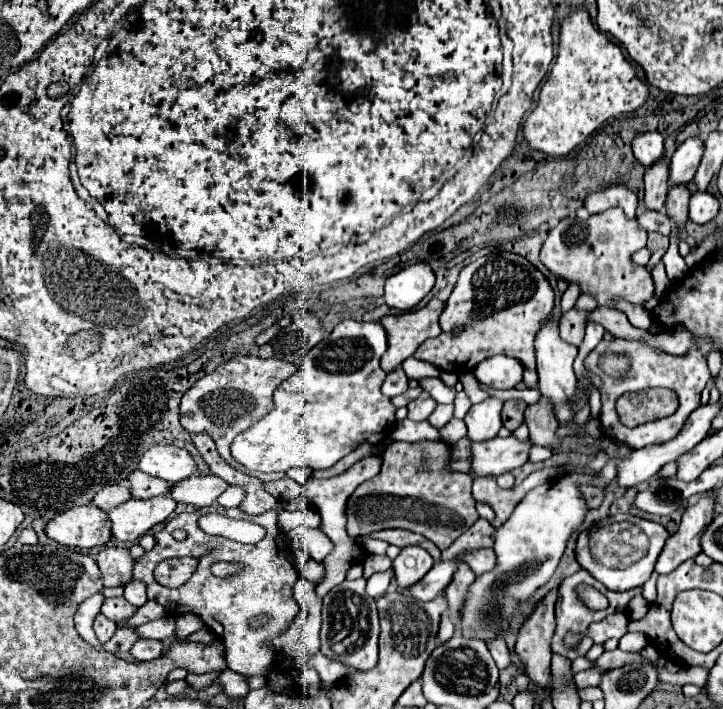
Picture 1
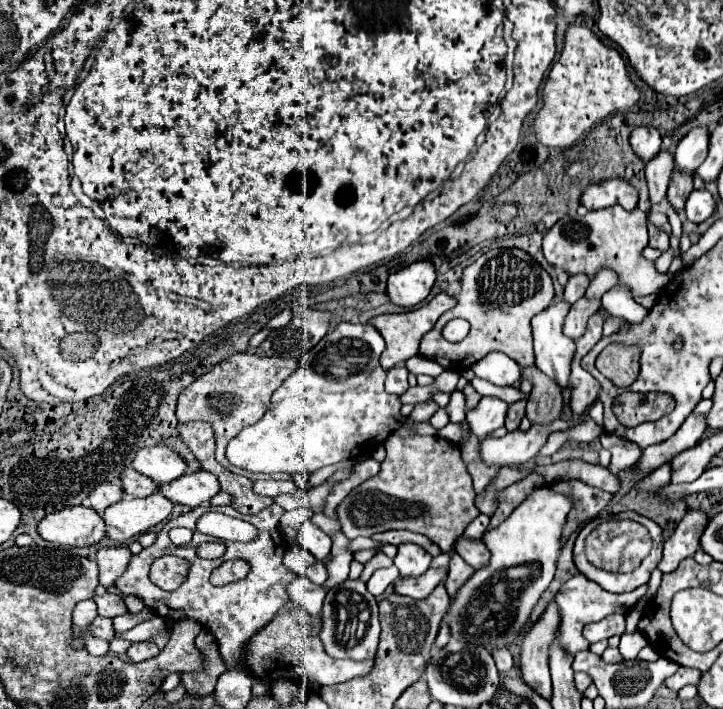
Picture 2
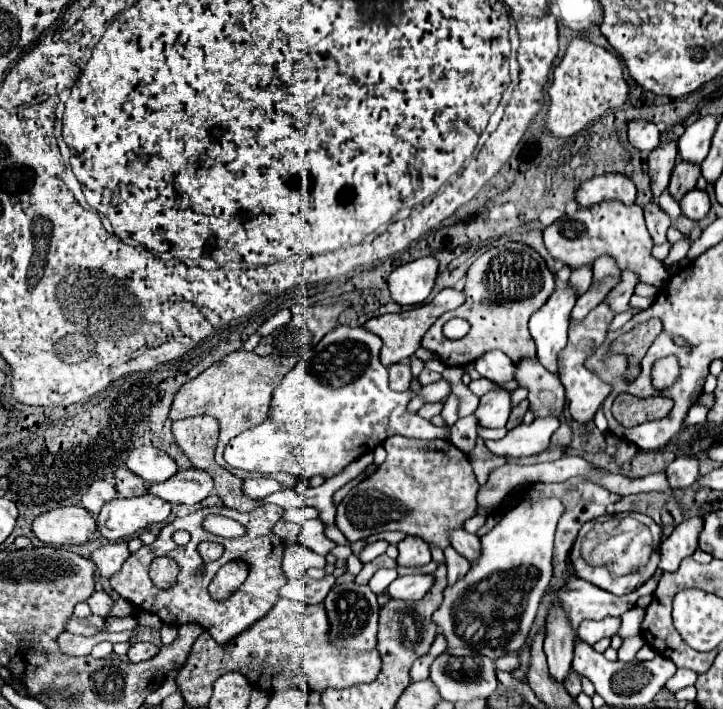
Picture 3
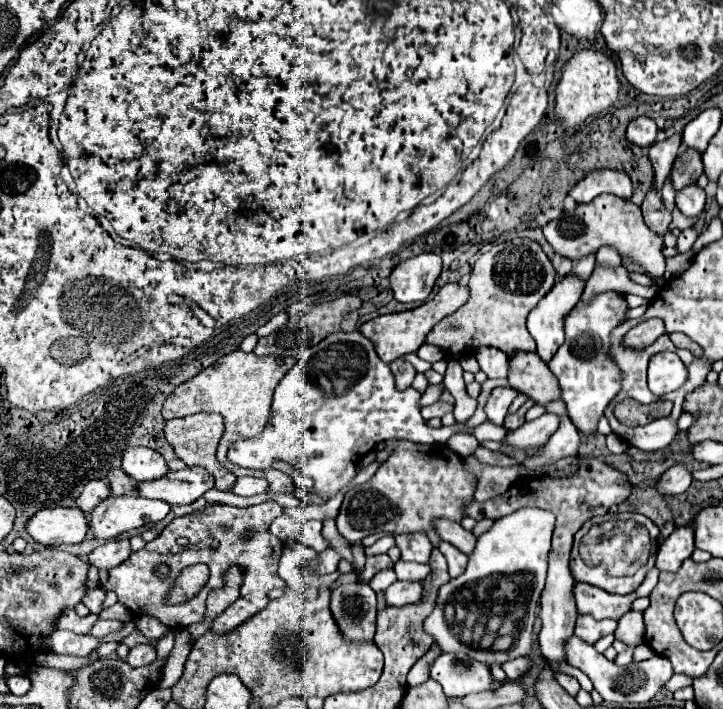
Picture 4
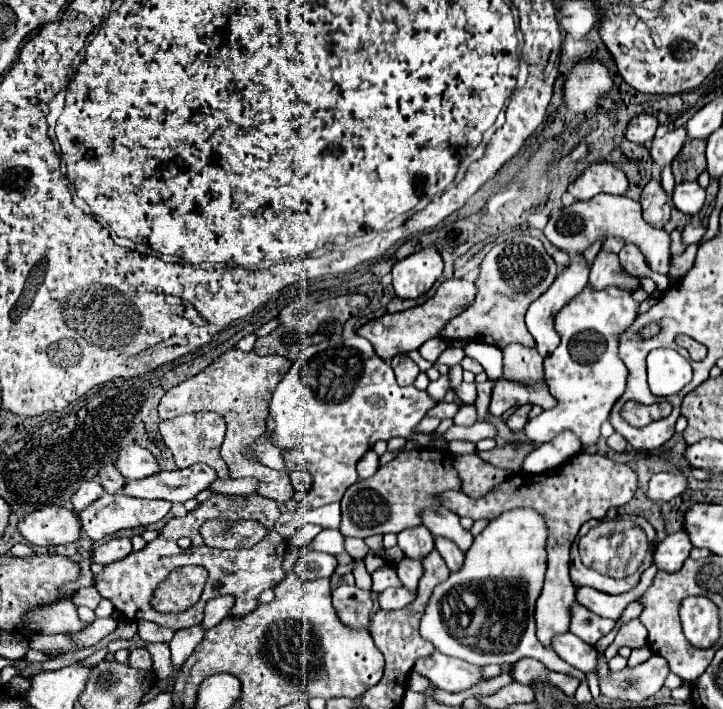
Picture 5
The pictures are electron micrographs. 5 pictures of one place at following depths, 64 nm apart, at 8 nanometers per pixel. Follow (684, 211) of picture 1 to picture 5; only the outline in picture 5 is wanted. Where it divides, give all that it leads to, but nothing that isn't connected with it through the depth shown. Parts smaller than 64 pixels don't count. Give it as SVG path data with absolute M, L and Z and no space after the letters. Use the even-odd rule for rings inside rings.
M686 140L680 154L672 160L672 172L676 182L696 180L706 170L706 140Z

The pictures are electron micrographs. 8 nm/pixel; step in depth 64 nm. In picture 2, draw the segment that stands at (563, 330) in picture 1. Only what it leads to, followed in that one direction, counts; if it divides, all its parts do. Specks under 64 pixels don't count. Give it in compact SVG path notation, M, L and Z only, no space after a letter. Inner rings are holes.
M580 298L578 302L572 304L568 316L566 316L566 324L564 324L564 334L570 336L573 340L584 334L587 321L601 308L601 300L588 298Z

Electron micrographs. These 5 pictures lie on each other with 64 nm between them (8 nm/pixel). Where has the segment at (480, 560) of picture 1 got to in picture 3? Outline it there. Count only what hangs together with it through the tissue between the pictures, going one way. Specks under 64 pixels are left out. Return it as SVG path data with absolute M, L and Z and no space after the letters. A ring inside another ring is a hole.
M458 528L456 532L450 530L450 544L470 562L480 554L480 538L476 534L468 534L464 528Z

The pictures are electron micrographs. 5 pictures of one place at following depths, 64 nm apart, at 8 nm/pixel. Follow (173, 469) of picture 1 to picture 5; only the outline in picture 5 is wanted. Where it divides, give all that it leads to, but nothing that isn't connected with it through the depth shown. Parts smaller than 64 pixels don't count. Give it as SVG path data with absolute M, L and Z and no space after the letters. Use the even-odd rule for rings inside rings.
M136 444L120 448L114 466L126 480L138 480L138 478L152 476L152 474L160 472L156 458L146 448L136 446Z

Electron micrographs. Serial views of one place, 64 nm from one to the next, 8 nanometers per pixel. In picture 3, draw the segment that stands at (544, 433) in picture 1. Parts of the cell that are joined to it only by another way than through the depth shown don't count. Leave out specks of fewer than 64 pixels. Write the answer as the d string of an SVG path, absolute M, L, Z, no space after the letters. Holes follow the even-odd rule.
M536 358L520 360L514 370L514 380L520 388L528 390L530 410L536 416L558 416L564 408L564 386Z

